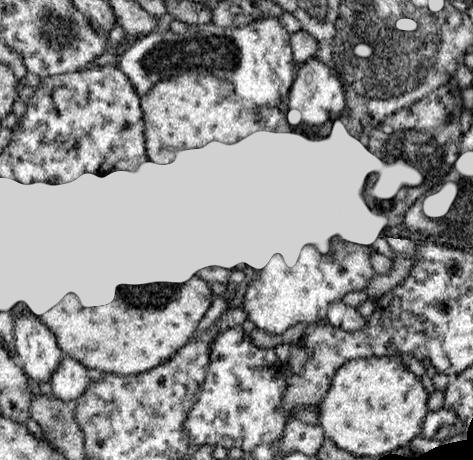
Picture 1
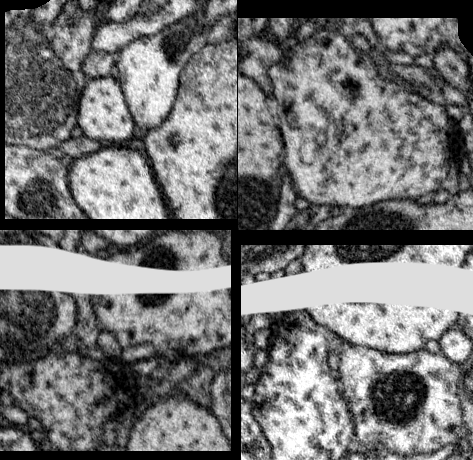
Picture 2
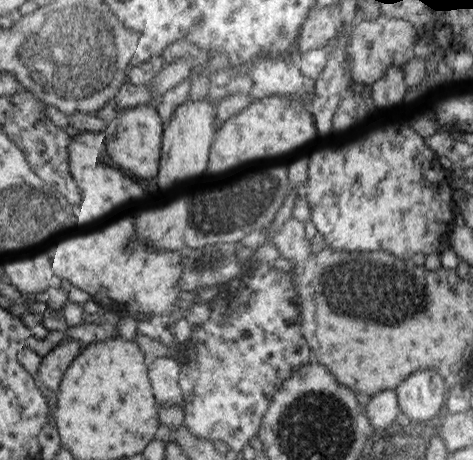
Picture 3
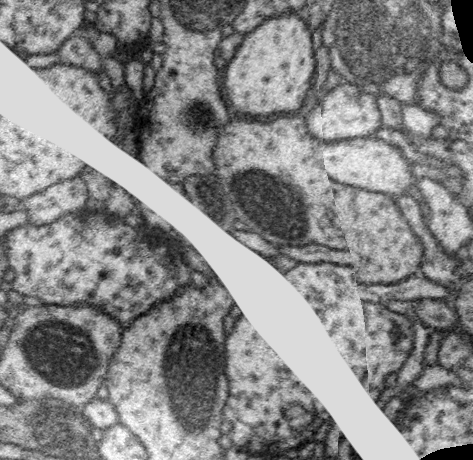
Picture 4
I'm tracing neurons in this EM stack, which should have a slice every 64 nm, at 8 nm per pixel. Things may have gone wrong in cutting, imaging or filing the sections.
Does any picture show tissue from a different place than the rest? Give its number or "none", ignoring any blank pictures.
none

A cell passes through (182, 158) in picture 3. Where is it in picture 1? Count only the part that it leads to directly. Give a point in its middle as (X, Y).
(257, 59)

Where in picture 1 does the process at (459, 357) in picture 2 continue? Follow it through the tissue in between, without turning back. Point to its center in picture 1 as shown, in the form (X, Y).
(70, 384)

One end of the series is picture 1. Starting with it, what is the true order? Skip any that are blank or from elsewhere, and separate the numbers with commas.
1, 2, 4, 3

